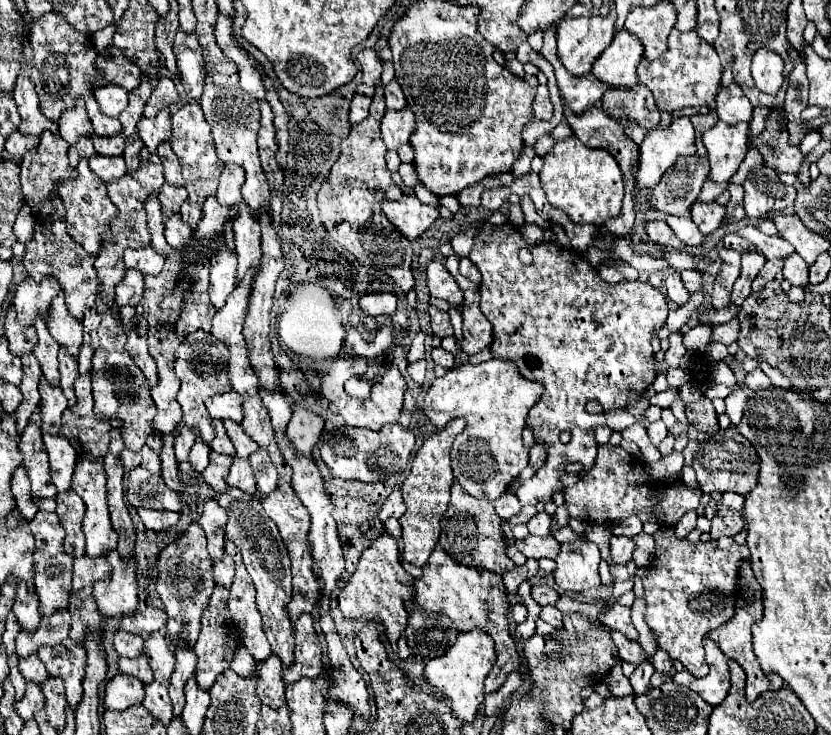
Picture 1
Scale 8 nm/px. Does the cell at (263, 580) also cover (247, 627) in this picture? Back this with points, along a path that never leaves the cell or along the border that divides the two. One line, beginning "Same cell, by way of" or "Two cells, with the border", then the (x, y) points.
Two cells, with the border (239, 549), (245, 568), (248, 570), (255, 587), (255, 602), (261, 613), (261, 624), (264, 628), (265, 636), (271, 645), (272, 654)

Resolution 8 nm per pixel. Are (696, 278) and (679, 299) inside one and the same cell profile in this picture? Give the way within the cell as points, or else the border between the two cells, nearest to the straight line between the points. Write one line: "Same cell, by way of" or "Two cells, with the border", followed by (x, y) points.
Two cells, with the border (680, 272), (681, 280), (683, 281), (684, 287), (691, 296)

